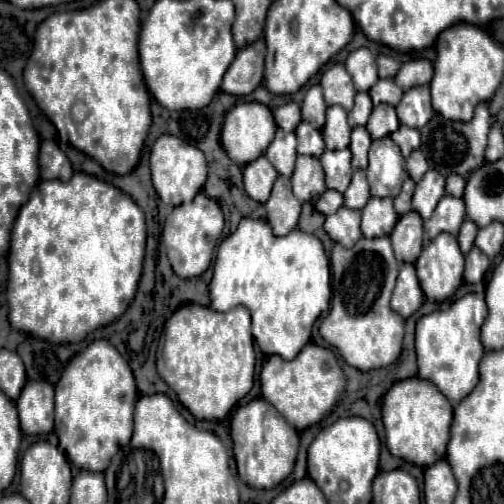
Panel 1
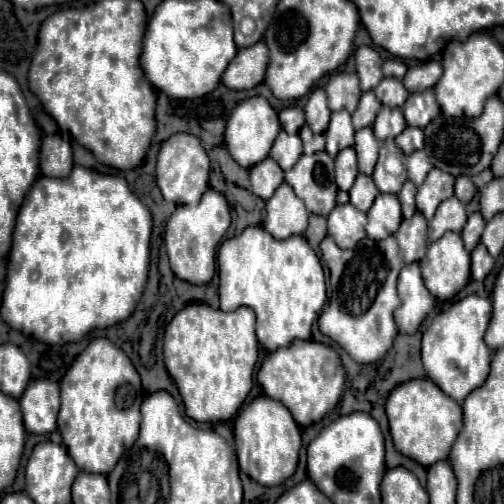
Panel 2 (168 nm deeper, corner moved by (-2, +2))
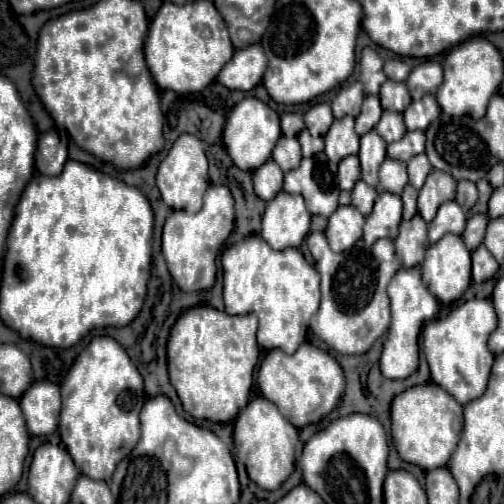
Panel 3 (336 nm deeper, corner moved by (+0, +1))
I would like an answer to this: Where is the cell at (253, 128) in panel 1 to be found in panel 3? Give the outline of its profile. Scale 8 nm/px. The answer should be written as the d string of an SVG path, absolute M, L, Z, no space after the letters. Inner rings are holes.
M246 97L228 115L222 139L224 139L224 147L226 147L228 155L232 157L234 165L238 165L240 169L246 169L246 171L254 171L260 165L264 165L264 161L270 159L270 153L272 153L276 141L280 139L280 135L282 135L282 131L280 131L278 113L274 109L270 109L266 103L262 103L260 99Z

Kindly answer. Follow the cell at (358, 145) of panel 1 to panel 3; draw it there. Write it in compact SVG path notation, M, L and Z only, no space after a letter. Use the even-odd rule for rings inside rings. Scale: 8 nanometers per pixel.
M374 129L372 133L360 137L358 157L362 163L362 179L370 187L378 187L378 169L386 159L386 141Z

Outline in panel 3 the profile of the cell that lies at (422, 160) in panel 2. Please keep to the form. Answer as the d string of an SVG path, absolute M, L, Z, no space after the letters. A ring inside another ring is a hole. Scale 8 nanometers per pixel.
M420 153L420 155L416 155L416 157L412 157L412 159L408 161L410 183L412 183L416 189L420 189L420 187L424 185L424 181L426 181L426 177L428 177L430 171L432 171L432 165L430 165L426 153Z

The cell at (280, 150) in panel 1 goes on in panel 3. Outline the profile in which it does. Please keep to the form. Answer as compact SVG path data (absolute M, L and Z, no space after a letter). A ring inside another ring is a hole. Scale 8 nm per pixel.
M280 137L276 149L272 151L272 159L280 165L280 169L290 171L296 169L296 165L300 165L302 161L302 151L300 151L300 143L296 137Z

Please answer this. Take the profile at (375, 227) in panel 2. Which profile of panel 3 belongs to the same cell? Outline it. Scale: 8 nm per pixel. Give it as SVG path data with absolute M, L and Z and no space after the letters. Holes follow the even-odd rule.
M382 191L376 199L374 211L366 217L364 225L364 243L374 245L378 239L394 239L402 221L402 199L400 195Z

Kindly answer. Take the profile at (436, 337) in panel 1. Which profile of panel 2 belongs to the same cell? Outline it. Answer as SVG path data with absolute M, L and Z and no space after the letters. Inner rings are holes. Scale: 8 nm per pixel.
M470 294L452 304L452 308L436 314L432 324L422 334L422 364L426 376L434 380L434 384L438 384L458 404L462 404L474 388L482 386L490 372L492 350L484 344L484 332L490 322L490 312L492 302L488 298Z

